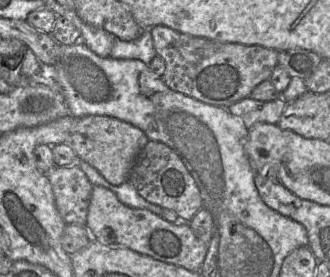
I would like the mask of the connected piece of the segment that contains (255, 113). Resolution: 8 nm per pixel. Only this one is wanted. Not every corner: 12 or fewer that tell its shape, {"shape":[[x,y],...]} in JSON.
{"shape":[[249,97],[230,105],[247,129],[277,124],[287,102]]}

